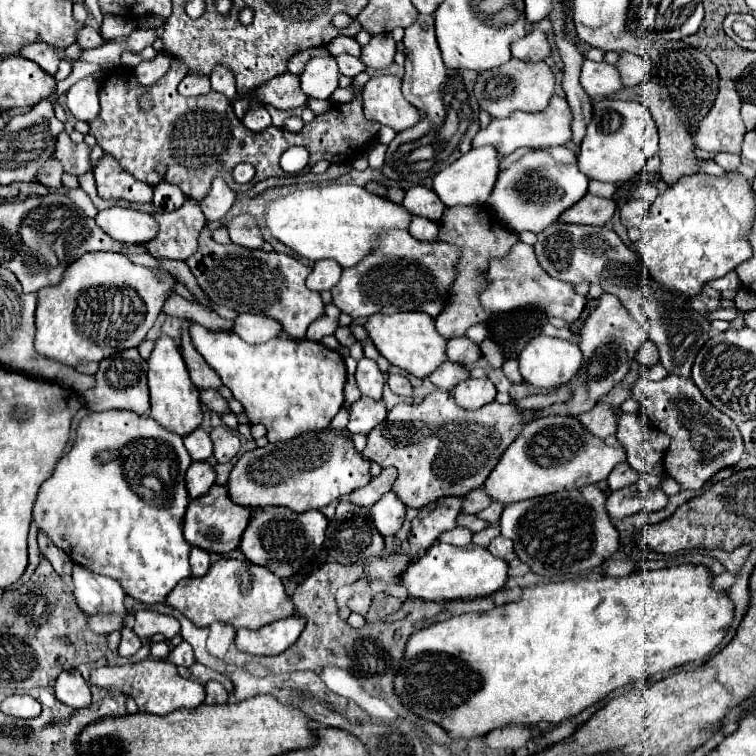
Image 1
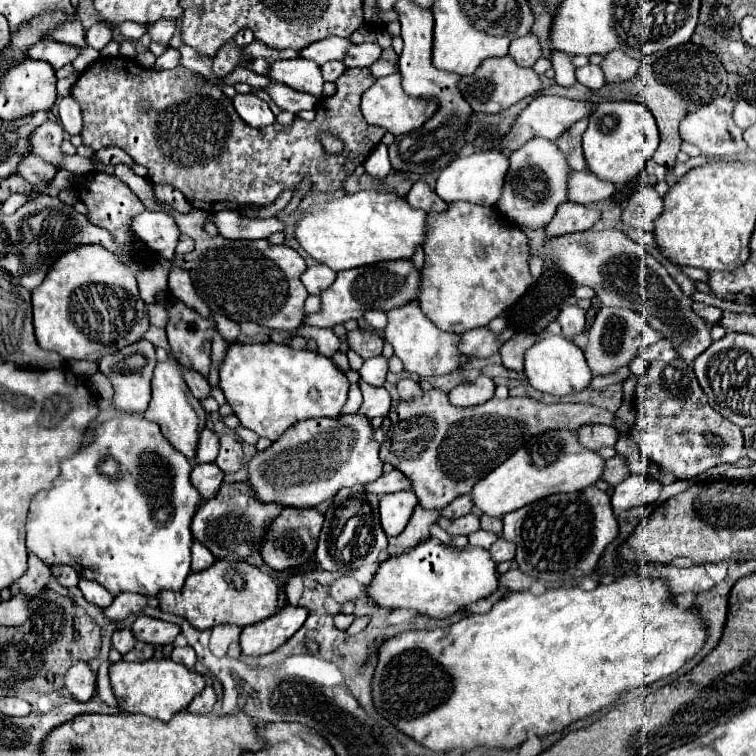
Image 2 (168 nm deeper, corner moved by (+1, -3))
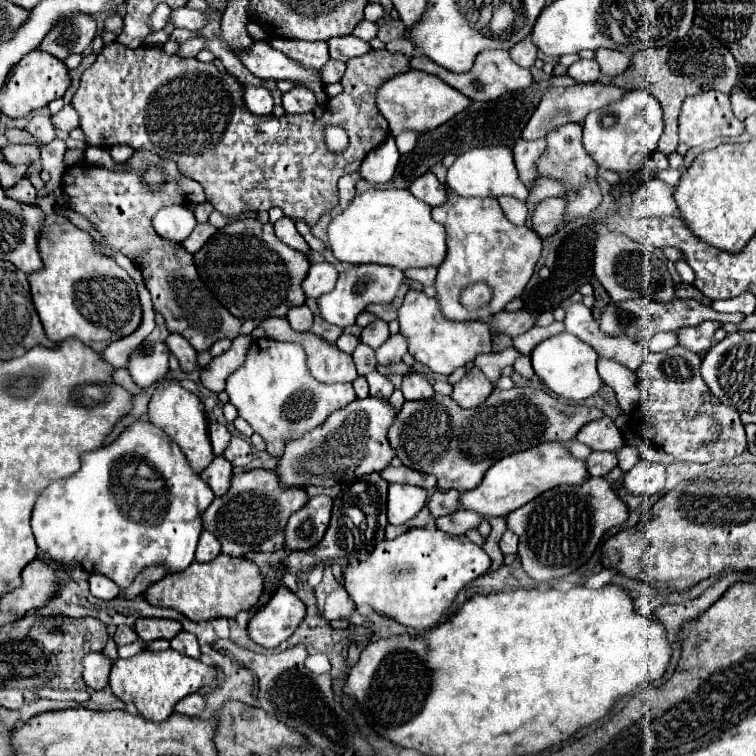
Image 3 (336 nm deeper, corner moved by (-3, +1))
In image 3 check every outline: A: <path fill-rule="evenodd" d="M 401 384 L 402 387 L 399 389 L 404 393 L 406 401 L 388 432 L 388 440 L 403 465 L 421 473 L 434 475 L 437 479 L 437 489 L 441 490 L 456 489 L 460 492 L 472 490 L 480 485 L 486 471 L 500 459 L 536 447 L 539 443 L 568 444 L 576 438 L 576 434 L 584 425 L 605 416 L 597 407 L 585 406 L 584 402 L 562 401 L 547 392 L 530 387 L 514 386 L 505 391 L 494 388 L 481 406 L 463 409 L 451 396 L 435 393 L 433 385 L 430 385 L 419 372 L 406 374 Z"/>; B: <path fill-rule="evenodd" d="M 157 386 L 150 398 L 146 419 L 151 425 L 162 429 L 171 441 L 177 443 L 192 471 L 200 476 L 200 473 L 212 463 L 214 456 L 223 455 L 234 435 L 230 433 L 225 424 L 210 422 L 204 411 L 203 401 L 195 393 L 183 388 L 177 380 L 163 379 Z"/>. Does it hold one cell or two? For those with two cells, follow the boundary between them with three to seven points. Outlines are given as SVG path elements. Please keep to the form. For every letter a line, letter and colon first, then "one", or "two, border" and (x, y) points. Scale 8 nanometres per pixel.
A: two, border (435, 394), (429, 398), (406, 400)
B: two, border (210, 422), (207, 427), (207, 433), (212, 452), (215, 455)

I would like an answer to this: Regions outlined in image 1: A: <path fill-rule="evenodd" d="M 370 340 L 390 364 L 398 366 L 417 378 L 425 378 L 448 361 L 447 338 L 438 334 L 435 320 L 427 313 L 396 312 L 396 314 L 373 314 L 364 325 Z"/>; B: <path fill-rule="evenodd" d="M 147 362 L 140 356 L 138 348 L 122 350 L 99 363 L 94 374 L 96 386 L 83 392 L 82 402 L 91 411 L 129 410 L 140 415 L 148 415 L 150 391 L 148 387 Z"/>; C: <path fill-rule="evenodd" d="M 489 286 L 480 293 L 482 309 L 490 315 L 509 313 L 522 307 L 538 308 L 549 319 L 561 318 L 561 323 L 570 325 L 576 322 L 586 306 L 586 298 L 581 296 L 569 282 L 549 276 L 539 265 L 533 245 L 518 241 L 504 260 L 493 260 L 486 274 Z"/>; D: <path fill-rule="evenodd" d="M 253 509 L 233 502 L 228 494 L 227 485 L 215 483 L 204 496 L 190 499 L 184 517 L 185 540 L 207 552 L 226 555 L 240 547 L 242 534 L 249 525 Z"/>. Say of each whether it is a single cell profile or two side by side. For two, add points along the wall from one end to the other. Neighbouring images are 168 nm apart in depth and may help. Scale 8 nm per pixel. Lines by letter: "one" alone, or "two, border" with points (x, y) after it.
A: one
B: one
C: one
D: one

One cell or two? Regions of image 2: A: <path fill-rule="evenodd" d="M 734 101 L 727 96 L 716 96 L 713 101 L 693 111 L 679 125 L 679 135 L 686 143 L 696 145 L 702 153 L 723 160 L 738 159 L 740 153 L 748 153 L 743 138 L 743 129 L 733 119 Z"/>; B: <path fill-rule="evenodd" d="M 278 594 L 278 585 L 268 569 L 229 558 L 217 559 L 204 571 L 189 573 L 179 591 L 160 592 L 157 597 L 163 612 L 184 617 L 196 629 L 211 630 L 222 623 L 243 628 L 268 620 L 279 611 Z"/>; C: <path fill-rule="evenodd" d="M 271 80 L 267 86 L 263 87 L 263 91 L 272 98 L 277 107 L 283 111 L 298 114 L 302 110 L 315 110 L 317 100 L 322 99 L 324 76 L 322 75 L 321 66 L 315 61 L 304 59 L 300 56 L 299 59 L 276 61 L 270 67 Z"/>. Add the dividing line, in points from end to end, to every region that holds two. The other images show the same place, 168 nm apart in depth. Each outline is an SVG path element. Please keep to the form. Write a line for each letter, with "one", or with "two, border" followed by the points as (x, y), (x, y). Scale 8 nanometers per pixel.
A: one
B: one
C: two, border (271, 80), (282, 82), (291, 88), (312, 94), (317, 99)

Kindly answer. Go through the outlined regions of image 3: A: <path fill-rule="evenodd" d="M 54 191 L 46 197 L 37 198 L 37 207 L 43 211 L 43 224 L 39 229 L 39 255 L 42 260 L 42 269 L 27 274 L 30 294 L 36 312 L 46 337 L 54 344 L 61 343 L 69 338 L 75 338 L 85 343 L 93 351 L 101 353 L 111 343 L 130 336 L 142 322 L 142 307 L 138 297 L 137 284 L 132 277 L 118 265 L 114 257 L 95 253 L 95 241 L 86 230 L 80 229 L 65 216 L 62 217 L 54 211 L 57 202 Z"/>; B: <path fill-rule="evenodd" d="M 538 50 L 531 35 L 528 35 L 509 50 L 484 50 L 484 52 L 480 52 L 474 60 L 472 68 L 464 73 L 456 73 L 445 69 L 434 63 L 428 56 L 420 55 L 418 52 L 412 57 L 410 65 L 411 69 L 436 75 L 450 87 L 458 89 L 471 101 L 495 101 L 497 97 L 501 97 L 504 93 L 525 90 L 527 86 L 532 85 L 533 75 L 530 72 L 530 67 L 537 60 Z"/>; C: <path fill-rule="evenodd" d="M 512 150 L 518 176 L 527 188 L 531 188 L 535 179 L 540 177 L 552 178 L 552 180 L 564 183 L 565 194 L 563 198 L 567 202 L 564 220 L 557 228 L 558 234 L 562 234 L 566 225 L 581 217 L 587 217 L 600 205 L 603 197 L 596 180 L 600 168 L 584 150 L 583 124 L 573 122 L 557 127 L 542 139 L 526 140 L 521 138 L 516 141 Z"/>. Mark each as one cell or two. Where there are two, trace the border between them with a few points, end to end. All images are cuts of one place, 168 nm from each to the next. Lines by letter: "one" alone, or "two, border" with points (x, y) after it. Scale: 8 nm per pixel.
A: one
B: two, border (509, 50), (508, 53), (515, 62), (529, 69)
C: two, border (545, 137), (545, 148), (535, 161), (536, 171), (541, 176)

